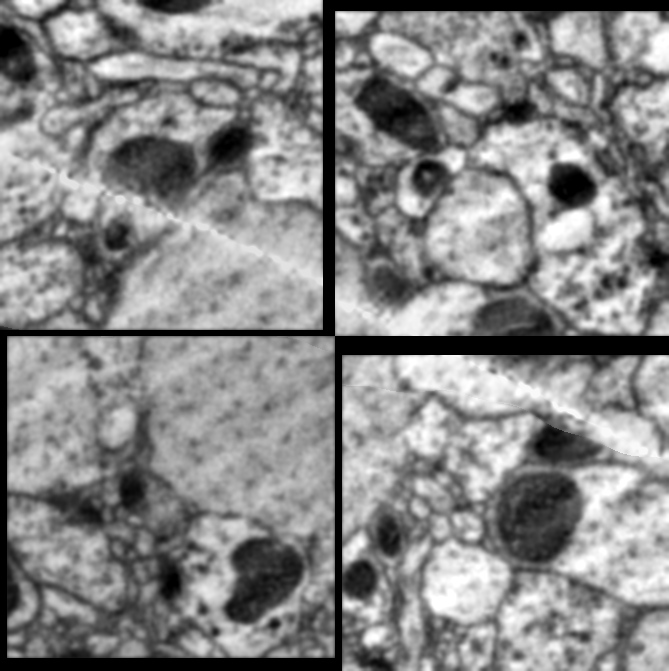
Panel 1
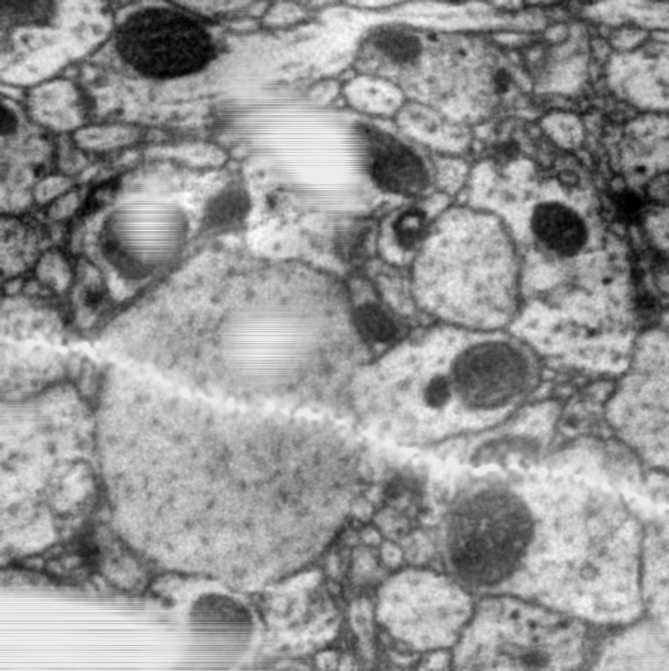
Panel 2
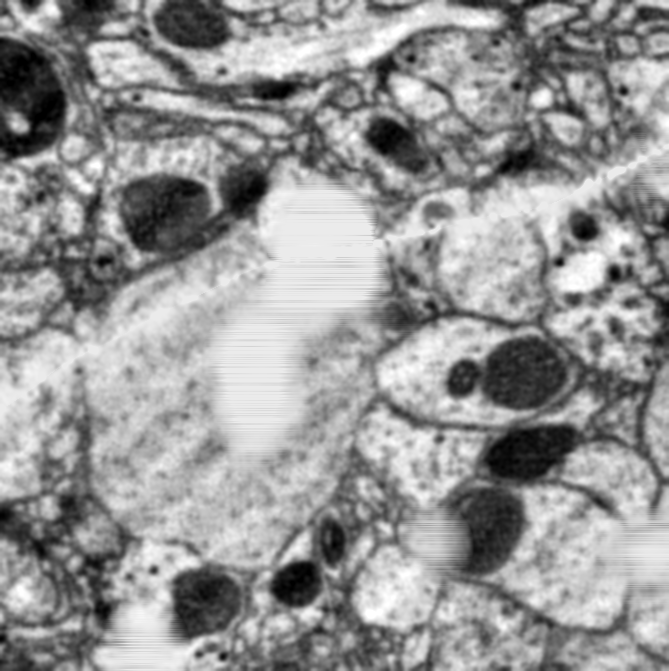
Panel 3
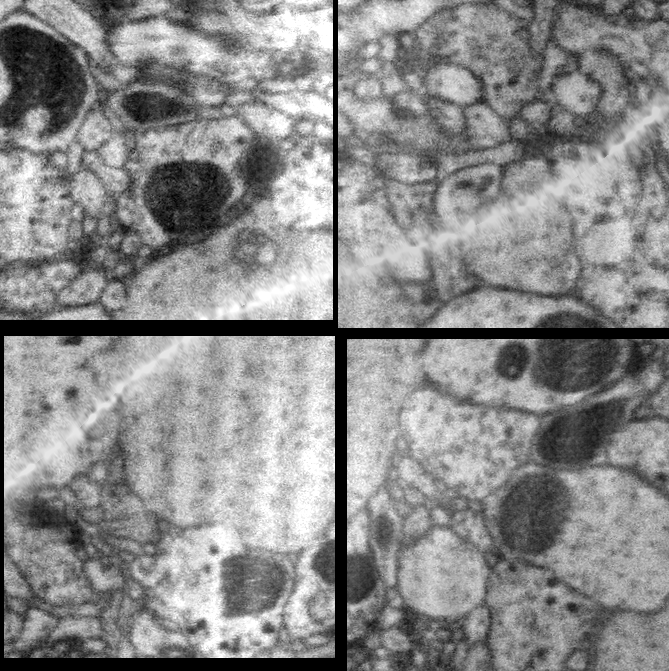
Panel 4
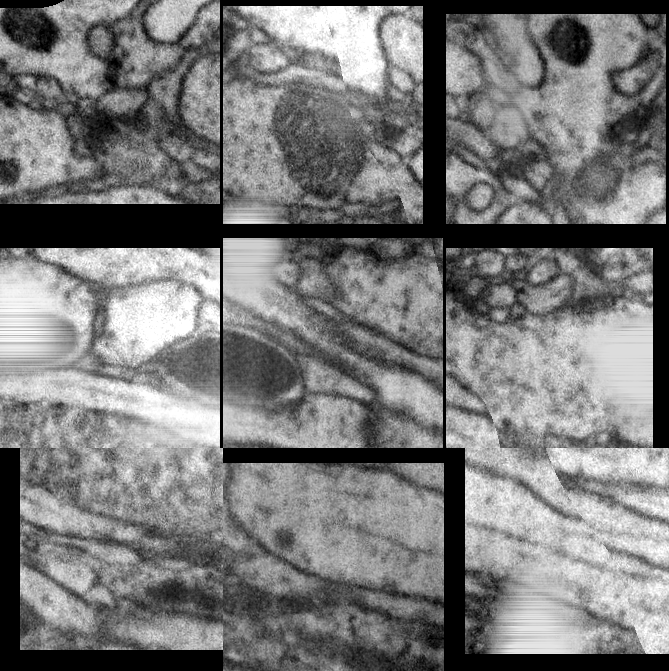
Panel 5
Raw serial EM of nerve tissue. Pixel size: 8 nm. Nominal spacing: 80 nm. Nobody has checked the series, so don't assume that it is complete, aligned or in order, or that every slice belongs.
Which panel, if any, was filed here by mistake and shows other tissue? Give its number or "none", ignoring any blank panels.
5

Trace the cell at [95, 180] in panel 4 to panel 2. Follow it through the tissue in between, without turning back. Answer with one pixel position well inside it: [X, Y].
[55, 269]

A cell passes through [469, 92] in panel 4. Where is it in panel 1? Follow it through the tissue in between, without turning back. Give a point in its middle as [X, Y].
[392, 51]

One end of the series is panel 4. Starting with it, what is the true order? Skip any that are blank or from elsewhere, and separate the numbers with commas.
4, 3, 1, 2

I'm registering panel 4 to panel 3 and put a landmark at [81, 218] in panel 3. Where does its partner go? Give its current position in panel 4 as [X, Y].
[101, 204]

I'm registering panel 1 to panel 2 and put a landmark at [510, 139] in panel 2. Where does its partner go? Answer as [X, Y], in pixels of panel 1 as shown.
[526, 99]

